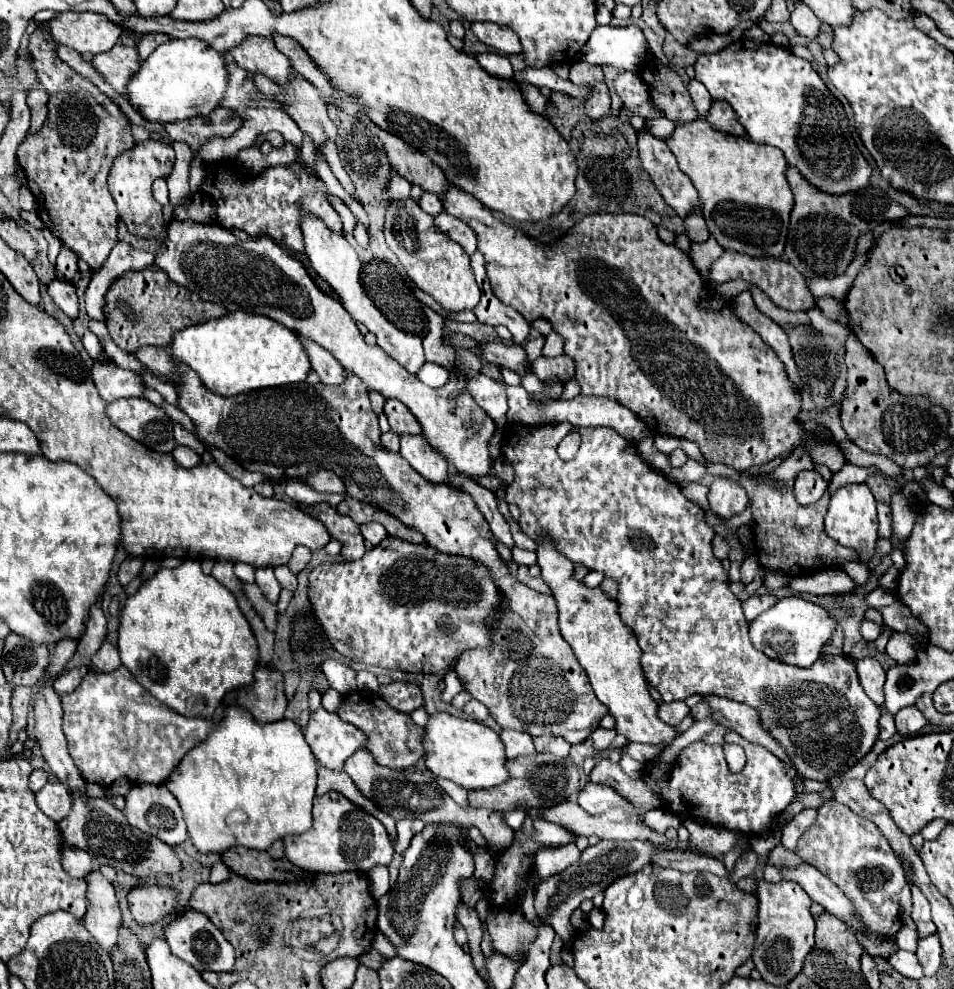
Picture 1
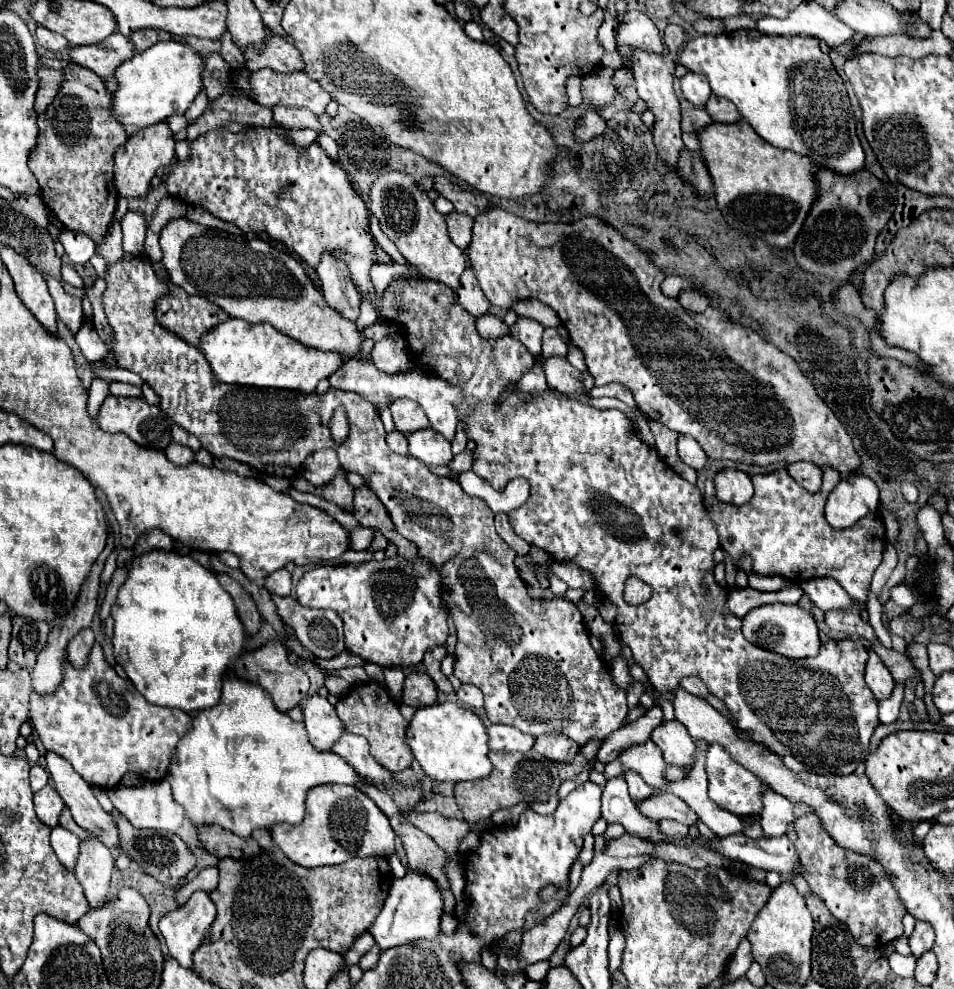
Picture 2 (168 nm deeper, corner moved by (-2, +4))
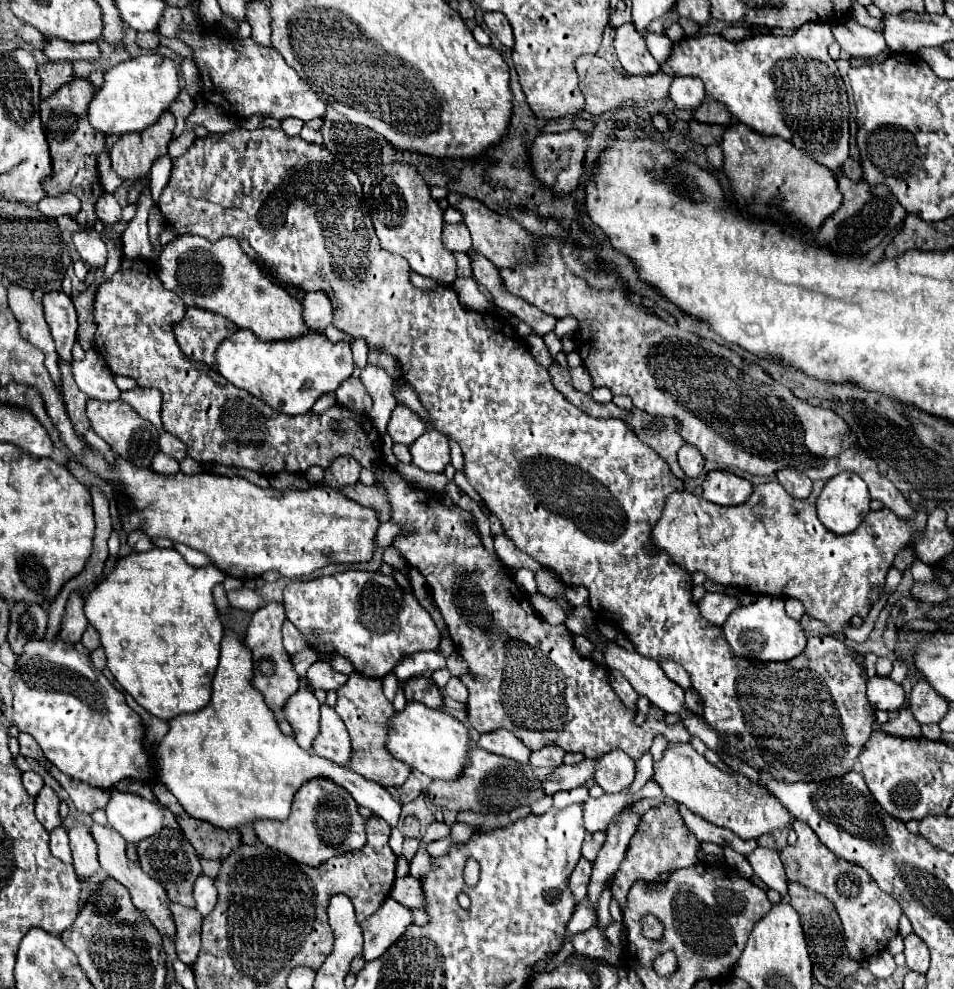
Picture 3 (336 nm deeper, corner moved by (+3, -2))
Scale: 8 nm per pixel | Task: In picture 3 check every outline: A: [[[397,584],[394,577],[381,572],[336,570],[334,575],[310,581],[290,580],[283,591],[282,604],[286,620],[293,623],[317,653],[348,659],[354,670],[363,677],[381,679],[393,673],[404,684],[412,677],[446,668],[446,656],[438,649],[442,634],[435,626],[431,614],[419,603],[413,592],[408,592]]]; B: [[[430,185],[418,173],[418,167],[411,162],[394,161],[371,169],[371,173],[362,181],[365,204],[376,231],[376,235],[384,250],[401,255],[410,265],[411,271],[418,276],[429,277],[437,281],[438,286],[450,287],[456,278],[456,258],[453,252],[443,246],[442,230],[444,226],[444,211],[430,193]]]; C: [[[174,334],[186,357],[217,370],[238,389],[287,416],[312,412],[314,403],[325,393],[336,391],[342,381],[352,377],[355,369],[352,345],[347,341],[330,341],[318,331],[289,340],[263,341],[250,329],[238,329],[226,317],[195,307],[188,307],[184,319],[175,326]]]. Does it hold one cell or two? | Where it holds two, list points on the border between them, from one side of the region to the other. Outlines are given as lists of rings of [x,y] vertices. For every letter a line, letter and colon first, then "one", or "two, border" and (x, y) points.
A: two, border (437, 649), (420, 651), (405, 656), (392, 669), (392, 672)
B: one
C: two, border (238, 329), (218, 345), (215, 351), (216, 369)

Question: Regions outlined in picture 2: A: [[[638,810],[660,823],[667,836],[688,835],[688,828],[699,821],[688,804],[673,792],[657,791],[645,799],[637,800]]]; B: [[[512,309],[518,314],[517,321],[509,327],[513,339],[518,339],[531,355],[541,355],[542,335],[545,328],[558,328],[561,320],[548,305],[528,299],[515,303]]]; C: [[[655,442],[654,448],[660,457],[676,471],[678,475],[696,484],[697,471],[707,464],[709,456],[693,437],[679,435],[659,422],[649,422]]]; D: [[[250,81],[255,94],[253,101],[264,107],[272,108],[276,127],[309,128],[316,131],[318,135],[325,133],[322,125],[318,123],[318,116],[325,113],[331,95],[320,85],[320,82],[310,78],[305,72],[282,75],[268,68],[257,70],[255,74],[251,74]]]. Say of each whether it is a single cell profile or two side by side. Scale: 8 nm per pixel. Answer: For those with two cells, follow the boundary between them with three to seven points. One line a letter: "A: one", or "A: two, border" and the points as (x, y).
A: two, border (659, 822), (664, 818), (689, 825)
B: two, border (518, 315), (521, 314), (534, 318), (545, 327)
C: two, border (679, 435), (676, 439), (677, 455), (696, 471)
D: two, border (272, 108), (277, 105), (302, 107), (317, 116)

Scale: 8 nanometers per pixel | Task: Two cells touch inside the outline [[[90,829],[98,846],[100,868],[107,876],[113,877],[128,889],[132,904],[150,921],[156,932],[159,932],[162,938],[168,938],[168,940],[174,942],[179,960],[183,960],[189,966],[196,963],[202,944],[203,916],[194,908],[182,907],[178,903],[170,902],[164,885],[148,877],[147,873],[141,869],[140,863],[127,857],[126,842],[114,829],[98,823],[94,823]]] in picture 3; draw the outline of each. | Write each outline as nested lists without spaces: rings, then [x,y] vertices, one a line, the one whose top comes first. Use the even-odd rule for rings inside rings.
[[[94,823],[90,829],[98,846],[100,868],[102,868],[107,876],[113,877],[128,889],[132,904],[150,921],[151,925],[155,927],[156,932],[159,932],[162,938],[168,938],[168,940],[174,942],[176,940],[176,925],[170,909],[170,900],[164,885],[148,877],[147,873],[141,869],[140,863],[132,861],[127,857],[126,842],[114,829],[99,825],[98,823]]]
[[[170,902],[170,909],[176,925],[174,945],[179,960],[192,966],[197,962],[201,950],[201,929],[203,916],[194,908],[182,907]]]

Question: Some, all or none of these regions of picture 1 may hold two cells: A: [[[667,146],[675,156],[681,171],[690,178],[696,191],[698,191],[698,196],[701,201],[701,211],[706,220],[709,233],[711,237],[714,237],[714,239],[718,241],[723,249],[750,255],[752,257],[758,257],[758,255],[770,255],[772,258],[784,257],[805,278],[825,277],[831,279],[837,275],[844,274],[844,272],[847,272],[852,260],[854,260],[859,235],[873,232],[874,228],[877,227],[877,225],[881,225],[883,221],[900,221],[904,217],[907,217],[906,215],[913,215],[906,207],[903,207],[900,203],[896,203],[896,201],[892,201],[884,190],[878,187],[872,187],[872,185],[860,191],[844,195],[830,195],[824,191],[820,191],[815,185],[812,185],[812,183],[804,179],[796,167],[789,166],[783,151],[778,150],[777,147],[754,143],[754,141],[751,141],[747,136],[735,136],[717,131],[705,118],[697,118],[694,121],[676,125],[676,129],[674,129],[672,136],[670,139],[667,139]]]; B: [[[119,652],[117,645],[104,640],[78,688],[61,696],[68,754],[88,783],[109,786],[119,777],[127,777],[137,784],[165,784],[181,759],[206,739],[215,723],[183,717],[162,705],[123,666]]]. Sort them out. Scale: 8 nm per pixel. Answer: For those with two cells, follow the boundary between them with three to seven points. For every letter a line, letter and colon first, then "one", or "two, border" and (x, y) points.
A: two, border (789, 166), (785, 177), (794, 202), (789, 214), (788, 231), (783, 251), (784, 256)
B: two, border (122, 666), (120, 665), (110, 672), (89, 670)

